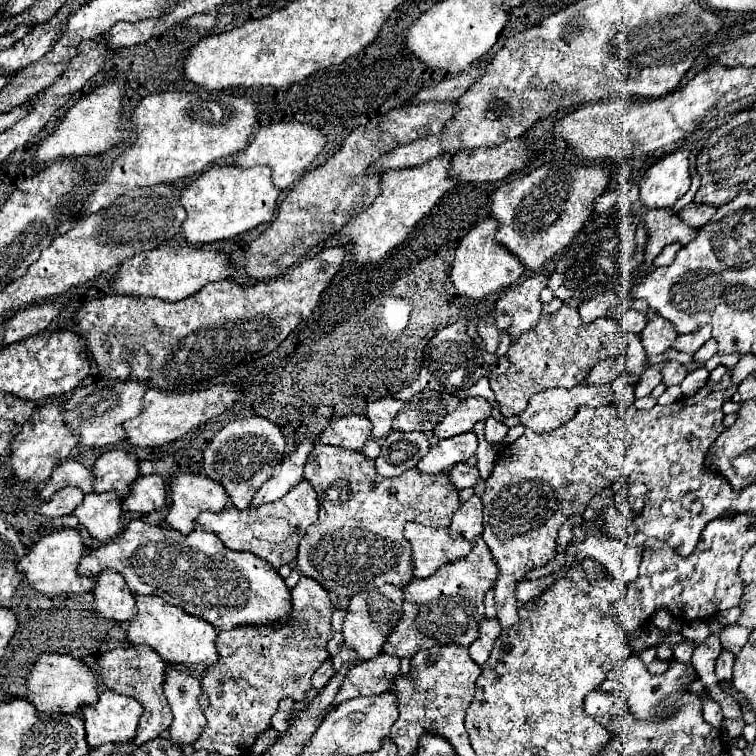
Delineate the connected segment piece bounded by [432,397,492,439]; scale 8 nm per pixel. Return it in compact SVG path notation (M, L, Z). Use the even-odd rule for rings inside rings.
M472 397L472 399L464 399L460 401L460 405L444 415L444 419L438 423L438 427L432 429L432 433L438 439L448 439L454 435L462 435L472 431L472 427L482 421L488 419L492 415L492 405L486 399L480 397Z

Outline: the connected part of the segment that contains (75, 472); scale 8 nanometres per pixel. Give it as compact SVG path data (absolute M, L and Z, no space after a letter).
M64 461L64 463L60 463L56 469L54 469L54 473L52 473L52 477L48 479L48 483L38 491L38 497L42 499L42 501L48 501L48 499L52 499L52 495L56 493L56 491L60 491L62 487L66 487L66 485L76 485L76 487L80 487L84 493L88 493L88 491L92 491L92 475L90 475L90 471L84 467L84 465L80 465L78 461Z

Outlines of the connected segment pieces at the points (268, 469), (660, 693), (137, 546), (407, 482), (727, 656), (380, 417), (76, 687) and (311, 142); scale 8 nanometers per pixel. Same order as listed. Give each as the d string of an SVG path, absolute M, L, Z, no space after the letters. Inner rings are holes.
M268 421L268 429L260 435L252 435L252 433L242 433L242 435L230 435L230 433L216 433L214 439L208 443L208 447L204 449L202 455L202 465L206 475L212 481L218 481L226 491L230 501L238 507L238 509L246 509L250 505L250 501L254 499L256 491L260 489L260 483L264 483L264 479L268 479L268 475L272 475L272 459L264 459L268 455L286 455L286 451L292 451L292 447L286 445L284 435L280 433L280 427L276 423ZM254 459L256 465L256 473L240 473L240 467L246 469L248 461ZM268 463L268 465L266 465Z
M632 653L624 661L622 677L620 677L620 681L624 685L624 693L630 703L630 709L636 715L636 719L654 719L654 717L662 719L666 713L660 713L660 703L664 699L668 699L672 693L686 693L690 683L696 679L698 679L698 675L696 675L694 665L686 665L686 663L678 663L678 661L670 661L670 667L664 675L652 675L636 653Z
M134 519L126 525L122 535L118 535L118 539L112 539L106 545L90 551L80 561L78 573L82 577L96 577L108 567L124 577L134 595L160 595L168 603L182 607L192 617L204 619L220 631L228 631L240 625L282 623L290 611L290 589L284 585L284 579L278 575L278 571L268 567L268 563L252 553L228 551L224 543L220 543L220 539L212 535L212 531L200 525L196 525L188 535L182 535L172 527L148 525L140 519Z
M320 443L308 455L304 465L304 479L318 493L320 517L300 539L296 563L302 575L312 577L326 591L336 593L338 597L352 597L360 589L366 589L370 583L392 583L406 587L412 581L412 547L408 547L408 539L404 539L404 523L416 521L420 525L448 527L456 507L460 505L458 491L452 487L452 483L448 483L446 473L420 475L416 469L408 469L396 479L386 479L376 475L372 459L366 459L350 449Z
M722 651L716 661L716 677L720 683L732 683L732 665L734 655L730 651Z
M390 397L368 405L368 419L372 421L372 437L374 439L386 437L390 433L392 419L396 417L396 413L402 407L404 407L402 401L396 401L396 399L390 399Z
M40 655L32 665L30 677L26 679L28 701L42 713L76 713L84 705L94 705L98 699L98 681L92 671L70 655Z
M270 123L266 127L260 127L254 133L250 145L236 159L236 165L240 165L240 167L270 165L274 183L280 189L288 189L294 185L294 181L298 181L302 177L302 173L318 157L318 153L324 149L324 145L326 145L324 133L318 127L312 127L308 123Z

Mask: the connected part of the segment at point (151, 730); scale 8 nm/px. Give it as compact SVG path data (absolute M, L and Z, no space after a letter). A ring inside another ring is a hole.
M134 645L130 649L114 649L106 655L106 663L100 669L102 675L102 683L112 689L114 693L120 695L128 695L134 697L142 707L144 707L144 715L140 719L138 725L138 733L132 739L132 745L142 745L152 737L158 737L160 733L164 733L170 725L172 725L172 711L168 707L168 701L162 693L162 685L164 685L164 675L166 675L166 663L160 659L160 655L156 655L156 651L148 645Z

